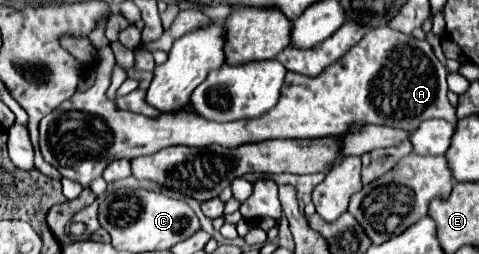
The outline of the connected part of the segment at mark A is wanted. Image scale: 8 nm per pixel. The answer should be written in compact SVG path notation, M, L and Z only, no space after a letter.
M373 28L365 34L365 38L351 48L341 60L325 68L319 76L303 76L287 72L285 84L281 90L279 104L259 118L249 120L235 120L235 122L211 122L203 116L193 112L179 112L179 114L161 114L159 118L145 118L141 114L133 114L127 110L119 110L113 100L107 100L105 92L111 82L111 70L115 64L111 46L103 46L97 52L99 62L95 64L95 84L85 92L75 92L69 100L65 100L59 108L47 114L39 124L39 148L43 158L61 172L61 176L81 182L85 188L89 182L103 174L107 164L115 158L137 158L147 156L151 152L159 152L167 146L185 144L191 148L203 148L209 144L219 144L225 148L233 148L245 142L261 142L271 138L325 138L325 136L341 136L353 124L379 124L401 128L407 132L415 132L421 120L429 118L445 118L447 122L457 122L455 108L447 102L447 70L439 60L433 60L433 50L429 44L407 44L411 36L401 34L391 28Z

